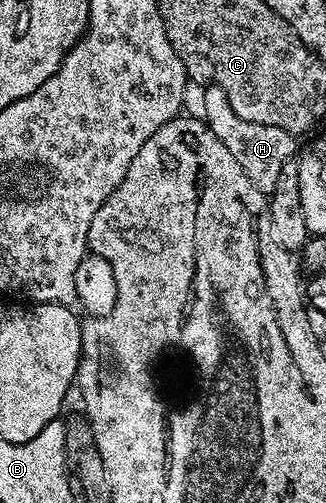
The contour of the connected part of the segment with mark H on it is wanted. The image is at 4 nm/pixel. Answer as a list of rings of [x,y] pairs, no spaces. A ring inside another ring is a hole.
[[[205,85],[203,107],[205,124],[221,140],[223,147],[227,147],[231,155],[235,155],[239,167],[247,171],[247,179],[251,179],[255,187],[259,187],[262,193],[268,195],[275,187],[275,179],[279,179],[279,171],[283,171],[283,163],[294,160],[298,152],[298,138],[283,130],[282,127],[264,126],[263,123],[241,119],[231,109],[227,95],[217,85]]]

